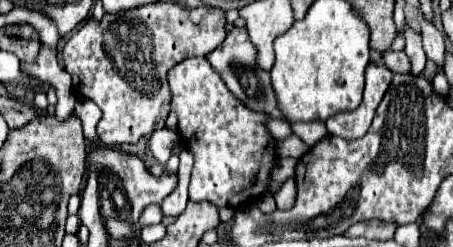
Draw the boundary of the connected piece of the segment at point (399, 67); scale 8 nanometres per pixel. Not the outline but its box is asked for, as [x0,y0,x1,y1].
[382,52,410,72]

